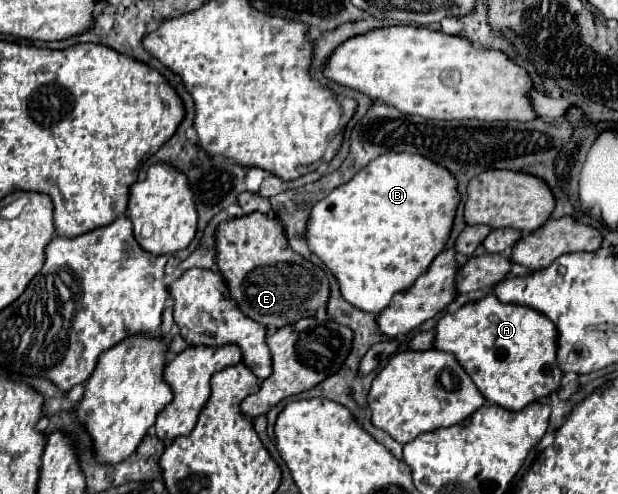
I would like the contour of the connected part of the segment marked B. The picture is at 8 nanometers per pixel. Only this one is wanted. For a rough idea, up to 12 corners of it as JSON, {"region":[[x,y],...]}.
{"region":[[389,152],[315,204],[307,242],[379,314],[445,248],[449,170]]}

